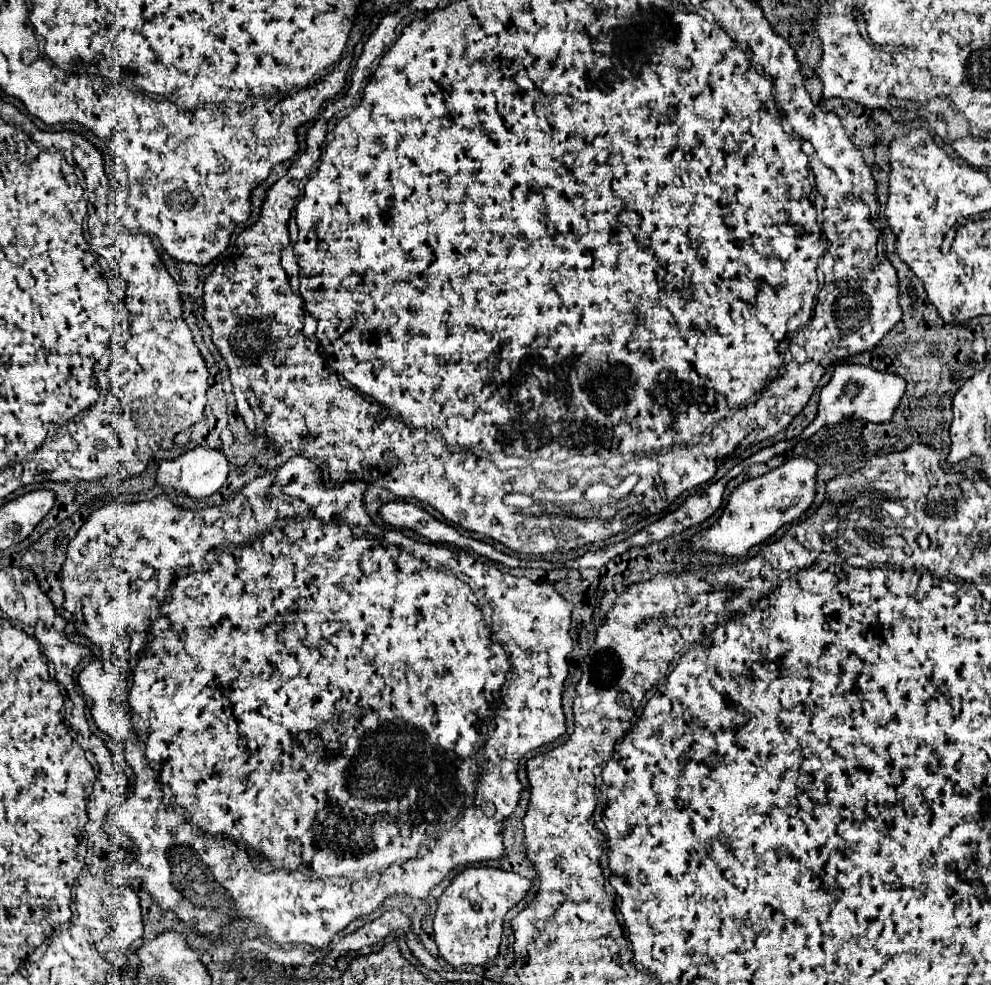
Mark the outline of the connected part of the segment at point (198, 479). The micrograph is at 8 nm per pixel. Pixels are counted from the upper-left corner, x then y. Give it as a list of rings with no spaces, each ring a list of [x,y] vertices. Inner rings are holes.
[[[196,446],[194,450],[188,450],[188,452],[184,452],[182,456],[174,458],[174,460],[160,462],[156,482],[160,486],[170,486],[178,494],[186,494],[190,498],[208,498],[208,496],[216,494],[222,488],[222,484],[226,482],[228,470],[230,470],[228,460],[226,460],[222,450],[208,448],[208,446]]]

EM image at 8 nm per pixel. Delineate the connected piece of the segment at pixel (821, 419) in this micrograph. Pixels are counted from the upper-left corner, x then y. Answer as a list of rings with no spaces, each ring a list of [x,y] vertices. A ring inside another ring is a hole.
[[[838,364],[834,368],[830,382],[820,392],[818,418],[795,438],[795,441],[807,440],[818,428],[830,426],[832,422],[840,422],[842,418],[860,418],[860,420],[874,422],[874,424],[888,422],[892,418],[904,390],[906,390],[906,382],[900,376],[894,376],[894,374],[888,374],[888,372],[878,372],[870,366]]]

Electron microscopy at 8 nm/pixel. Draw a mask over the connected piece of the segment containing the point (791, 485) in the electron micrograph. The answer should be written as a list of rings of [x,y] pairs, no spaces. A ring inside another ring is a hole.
[[[792,458],[792,460],[786,460],[780,468],[774,468],[760,478],[744,482],[732,492],[720,520],[708,530],[696,534],[688,550],[690,552],[706,550],[706,552],[724,554],[724,556],[744,556],[752,546],[768,540],[772,534],[776,534],[778,528],[794,522],[810,508],[816,494],[814,490],[816,470],[818,468],[812,460]]]

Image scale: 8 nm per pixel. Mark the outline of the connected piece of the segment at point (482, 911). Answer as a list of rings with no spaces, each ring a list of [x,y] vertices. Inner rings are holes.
[[[472,866],[460,872],[442,892],[434,916],[434,940],[438,944],[440,956],[454,968],[466,964],[484,966],[486,962],[494,960],[500,946],[502,918],[524,898],[530,886],[532,882],[528,878],[500,868]]]

